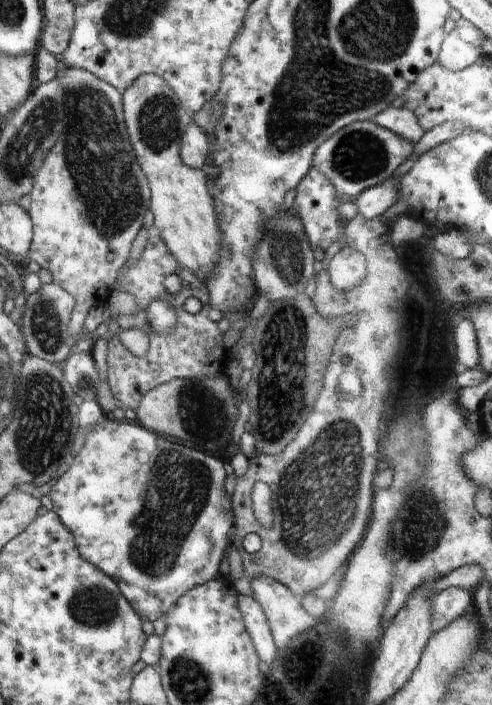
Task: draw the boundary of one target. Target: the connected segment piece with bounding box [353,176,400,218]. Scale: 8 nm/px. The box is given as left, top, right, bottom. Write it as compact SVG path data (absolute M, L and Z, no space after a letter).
M388 177L382 184L366 189L353 201L366 218L380 217L397 202L397 189L400 190L399 178Z

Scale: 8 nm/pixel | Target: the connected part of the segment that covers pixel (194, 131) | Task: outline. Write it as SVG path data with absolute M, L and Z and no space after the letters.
M191 120L182 137L180 147L182 162L193 169L204 169L206 167L204 162L211 150L212 147L206 139L206 132Z

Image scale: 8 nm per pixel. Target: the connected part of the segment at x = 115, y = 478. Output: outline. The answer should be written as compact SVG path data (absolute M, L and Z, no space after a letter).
M112 417L104 424L97 425L86 438L86 443L79 454L73 458L66 473L56 480L51 486L49 497L52 502L52 510L60 517L66 528L74 535L80 556L88 563L99 567L107 575L116 581L124 598L132 605L143 621L154 622L162 615L167 615L171 606L186 592L195 586L203 585L218 576L220 562L227 555L231 542L228 536L235 534L235 524L231 496L226 493L224 480L226 480L224 462L216 460L208 454L202 454L202 450L189 444L172 440L155 432L149 431L138 422L128 420L118 421Z

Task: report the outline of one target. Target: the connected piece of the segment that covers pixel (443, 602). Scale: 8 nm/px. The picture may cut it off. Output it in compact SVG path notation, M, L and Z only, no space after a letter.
M458 587L442 589L433 598L433 621L431 627L433 632L444 628L456 617L468 612L470 604L474 607L474 590L466 590Z

